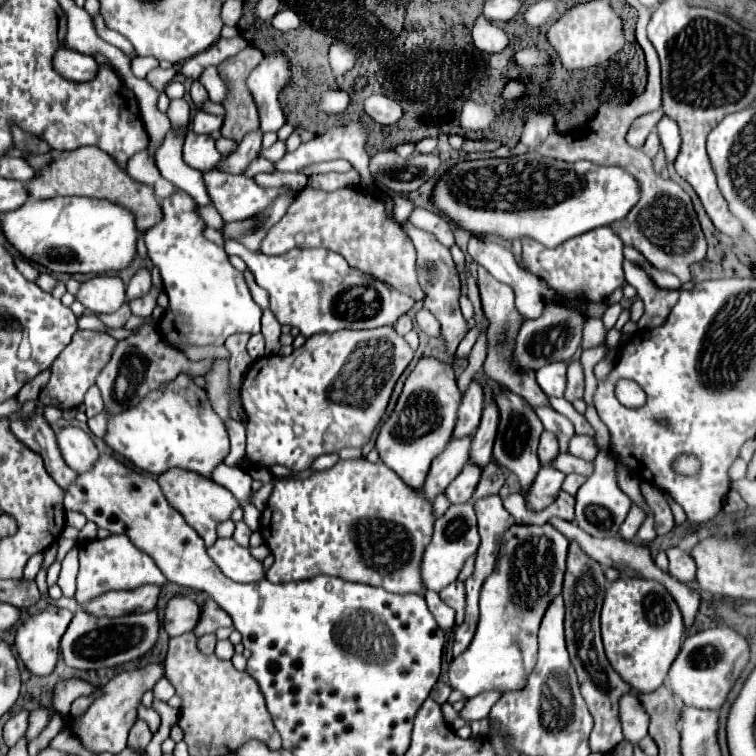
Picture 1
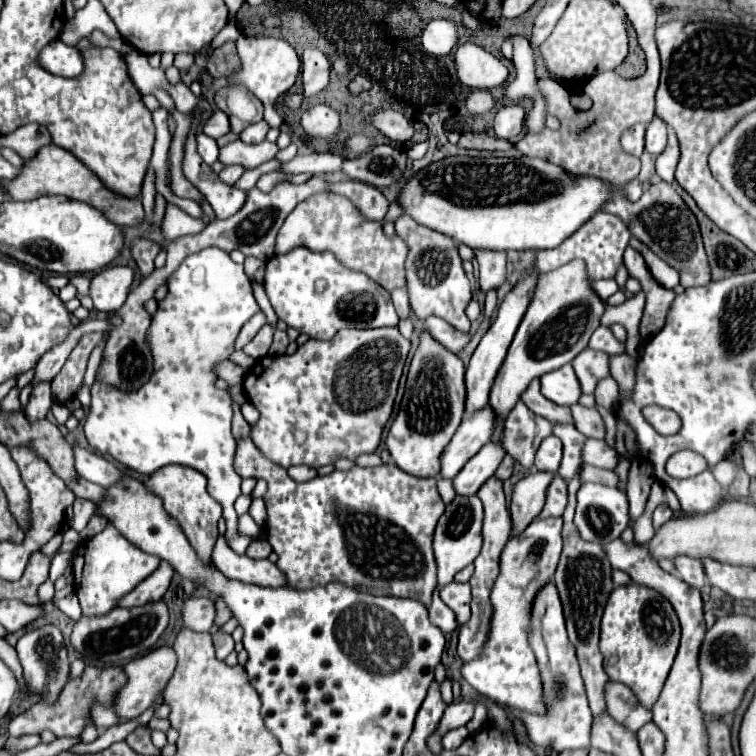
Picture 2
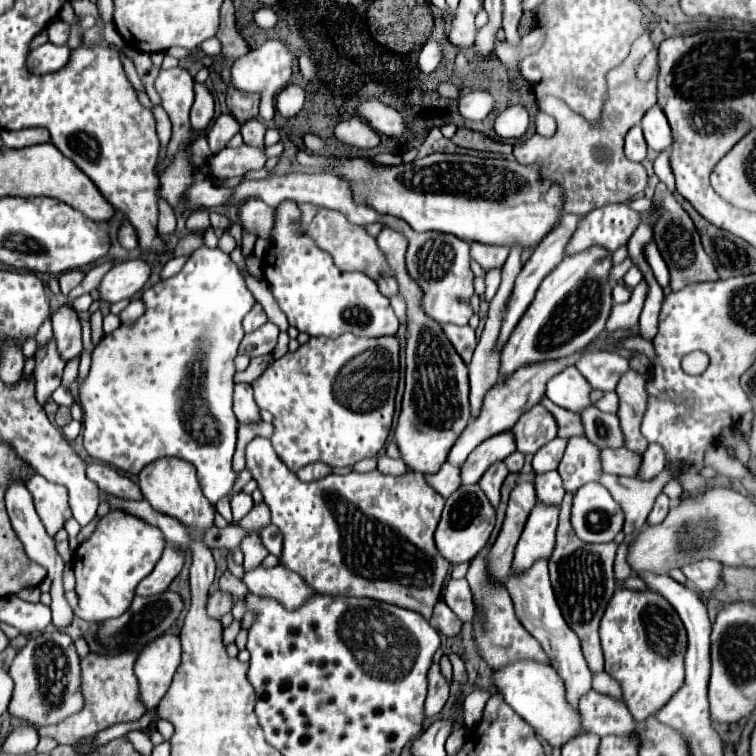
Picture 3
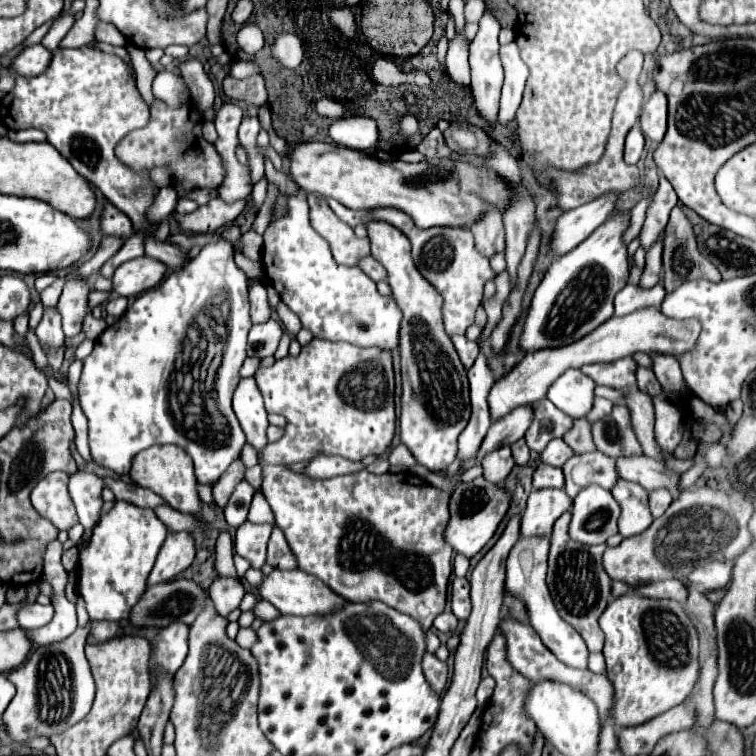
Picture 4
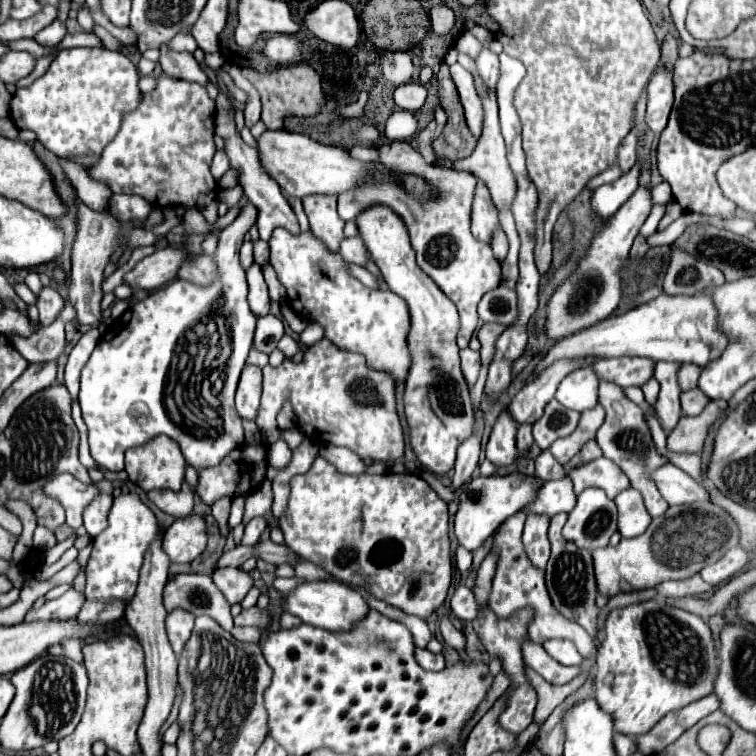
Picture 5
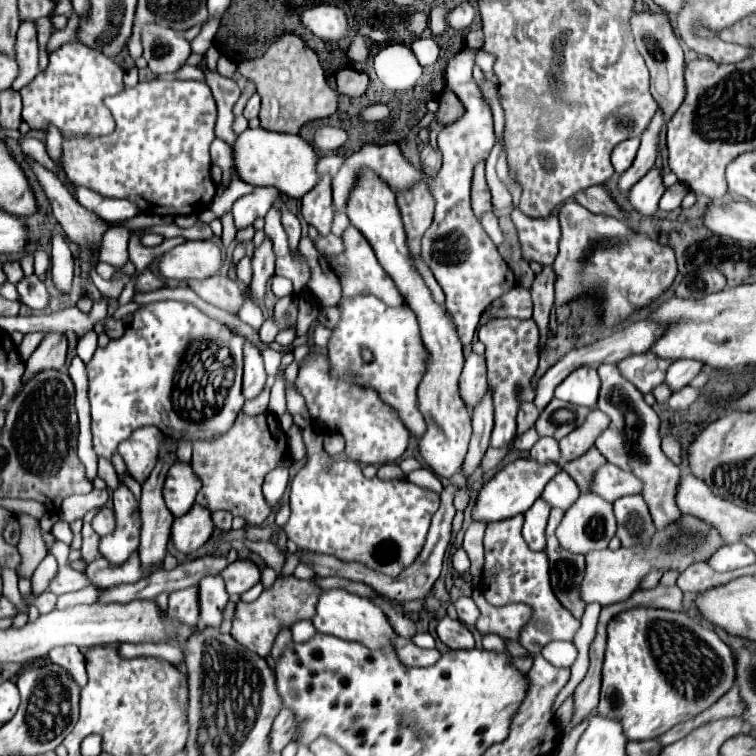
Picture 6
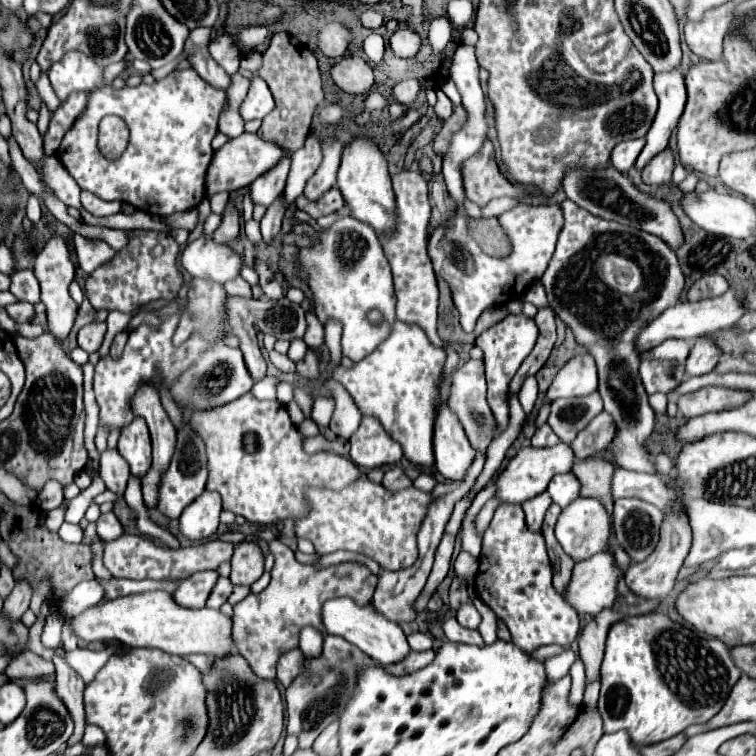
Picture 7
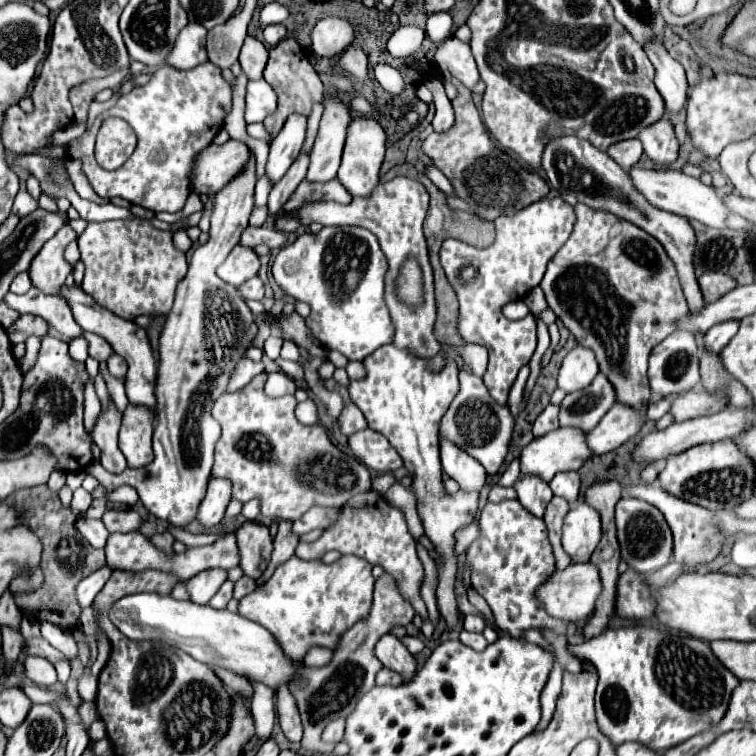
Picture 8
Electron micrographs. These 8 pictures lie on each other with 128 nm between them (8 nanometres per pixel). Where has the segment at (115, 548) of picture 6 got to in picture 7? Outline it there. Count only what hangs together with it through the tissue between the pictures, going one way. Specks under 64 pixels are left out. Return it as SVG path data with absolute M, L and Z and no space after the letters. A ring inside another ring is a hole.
M106 448L100 454L100 478L104 480L108 490L124 494L126 482L130 478L130 468L128 468L128 462L120 456L118 450Z

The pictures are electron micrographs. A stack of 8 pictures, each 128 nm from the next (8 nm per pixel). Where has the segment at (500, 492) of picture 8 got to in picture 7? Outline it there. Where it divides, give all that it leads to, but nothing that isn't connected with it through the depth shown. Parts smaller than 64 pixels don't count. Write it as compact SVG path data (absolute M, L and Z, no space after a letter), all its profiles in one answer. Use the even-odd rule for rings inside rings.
M494 496L494 498L490 498L484 506L482 506L482 510L480 510L480 514L478 514L478 520L476 520L476 528L478 528L478 532L482 534L482 530L484 530L484 526L488 526L490 524L490 518L492 518L492 514L494 514L494 510L500 506L500 500Z

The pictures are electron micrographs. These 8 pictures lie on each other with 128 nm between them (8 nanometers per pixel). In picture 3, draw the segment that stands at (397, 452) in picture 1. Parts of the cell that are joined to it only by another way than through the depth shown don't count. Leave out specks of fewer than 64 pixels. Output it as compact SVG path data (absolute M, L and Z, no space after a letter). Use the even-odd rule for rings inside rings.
M382 228L376 242L384 252L386 262L398 280L400 294L406 302L406 390L404 390L400 424L408 422L416 426L424 436L422 444L426 446L412 448L410 438L406 434L394 434L394 436L408 468L418 470L422 474L434 474L446 462L450 448L454 446L454 442L470 422L468 368L462 362L462 358L456 354L446 334L442 332L442 326L430 316L426 316L426 312L422 310L422 290L406 270L406 248L408 248L406 236L390 228Z

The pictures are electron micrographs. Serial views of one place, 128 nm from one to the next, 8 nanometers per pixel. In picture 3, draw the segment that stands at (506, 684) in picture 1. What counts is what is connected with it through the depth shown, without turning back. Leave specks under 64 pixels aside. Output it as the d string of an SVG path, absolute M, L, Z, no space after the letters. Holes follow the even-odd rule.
M536 502L536 506L532 508L532 514L526 520L522 538L516 546L512 574L524 572L538 558L548 558L552 554L552 548L556 542L554 534L558 526L558 512L560 512L560 506ZM526 660L494 670L492 680L494 688L504 694L506 704L512 706L514 712L520 714L550 746L562 748L566 742L570 742L582 732L582 714L566 700L564 680L554 668Z

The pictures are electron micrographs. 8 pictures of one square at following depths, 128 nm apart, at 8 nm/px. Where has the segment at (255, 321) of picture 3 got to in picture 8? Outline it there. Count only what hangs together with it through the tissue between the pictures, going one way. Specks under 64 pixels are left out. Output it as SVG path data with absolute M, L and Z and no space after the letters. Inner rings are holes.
M300 152L300 156L296 158L296 162L290 166L290 170L276 182L276 186L272 188L270 196L268 196L268 210L270 210L270 218L278 216L282 210L282 204L290 198L290 194L296 190L296 186L304 180L306 170L308 170L308 152Z

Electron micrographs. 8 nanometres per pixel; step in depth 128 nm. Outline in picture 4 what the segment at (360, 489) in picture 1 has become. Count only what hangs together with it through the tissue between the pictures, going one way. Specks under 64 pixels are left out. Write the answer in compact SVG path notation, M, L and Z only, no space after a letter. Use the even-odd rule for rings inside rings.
M242 378L236 392L234 392L234 412L240 420L240 426L246 432L248 442L260 452L266 440L266 428L268 428L268 414L262 404L262 394L256 386L254 378ZM262 464L262 468L262 492L272 506L276 526L284 532L300 570L320 578L348 602L380 600L418 620L424 630L432 626L434 618L446 606L446 590L452 574L453 549L444 540L444 530L450 520L450 496L444 490L430 486L412 472L386 472L376 476L364 470L352 476L318 480L288 472L284 466Z

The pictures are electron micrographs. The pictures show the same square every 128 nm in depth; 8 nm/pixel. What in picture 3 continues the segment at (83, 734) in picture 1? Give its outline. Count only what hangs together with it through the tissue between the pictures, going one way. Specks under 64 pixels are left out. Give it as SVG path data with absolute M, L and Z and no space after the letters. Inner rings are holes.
M162 634L140 652L134 672L140 682L140 698L148 710L156 708L172 676L180 664L180 638L176 634Z

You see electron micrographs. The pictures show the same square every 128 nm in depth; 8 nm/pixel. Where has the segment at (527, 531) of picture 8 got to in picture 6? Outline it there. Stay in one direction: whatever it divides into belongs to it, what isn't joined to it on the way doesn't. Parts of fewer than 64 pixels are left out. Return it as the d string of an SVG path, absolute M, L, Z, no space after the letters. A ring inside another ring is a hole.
M516 514L506 520L490 522L484 536L484 568L480 576L480 592L492 606L506 606L512 602L528 604L532 608L532 620L526 628L520 630L518 642L530 652L540 654L540 650L554 640L572 640L580 628L580 620L572 616L554 596L550 588L550 574L548 574L548 558L546 552L534 552L522 538L522 522L524 516Z

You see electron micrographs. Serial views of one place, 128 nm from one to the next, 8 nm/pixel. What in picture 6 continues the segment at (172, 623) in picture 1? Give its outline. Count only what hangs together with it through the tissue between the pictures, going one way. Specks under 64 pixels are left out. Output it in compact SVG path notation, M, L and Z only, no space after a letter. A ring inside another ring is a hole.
M238 558L236 562L228 564L220 576L226 582L226 590L230 594L244 594L250 590L256 582L260 582L260 570L252 560L242 560Z

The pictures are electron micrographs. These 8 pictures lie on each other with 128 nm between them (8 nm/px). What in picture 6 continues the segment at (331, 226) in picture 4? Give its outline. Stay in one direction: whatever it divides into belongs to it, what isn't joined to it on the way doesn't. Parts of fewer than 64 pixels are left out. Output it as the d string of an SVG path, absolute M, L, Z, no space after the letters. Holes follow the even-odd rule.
M320 174L318 184L302 196L302 216L308 224L314 224L320 234L330 232L330 224L334 218L334 206L332 206L332 188L330 188L330 174Z

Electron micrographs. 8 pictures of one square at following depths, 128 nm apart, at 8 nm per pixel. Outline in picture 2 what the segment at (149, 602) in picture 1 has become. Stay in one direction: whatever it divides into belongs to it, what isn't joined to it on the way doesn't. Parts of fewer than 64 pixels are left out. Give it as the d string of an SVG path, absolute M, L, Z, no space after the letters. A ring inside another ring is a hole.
M160 562L156 572L152 572L140 586L136 586L132 592L128 592L118 606L132 608L132 606L144 606L148 602L156 602L164 596L164 592L170 586L170 580L174 576L174 568L168 562Z

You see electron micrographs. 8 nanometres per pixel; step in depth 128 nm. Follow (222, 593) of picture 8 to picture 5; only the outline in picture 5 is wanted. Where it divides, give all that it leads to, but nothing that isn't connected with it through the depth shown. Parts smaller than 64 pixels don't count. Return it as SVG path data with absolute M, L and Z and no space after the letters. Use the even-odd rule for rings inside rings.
M178 574L164 588L164 606L166 610L180 606L196 616L210 616L228 632L234 628L228 600L206 574Z

